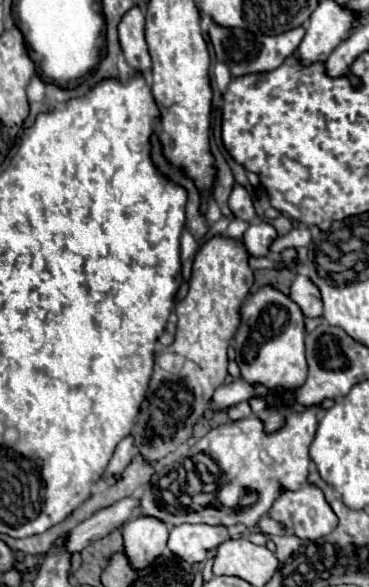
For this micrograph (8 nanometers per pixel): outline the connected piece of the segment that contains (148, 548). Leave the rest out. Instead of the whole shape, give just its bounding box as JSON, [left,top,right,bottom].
[124,515,168,569]

